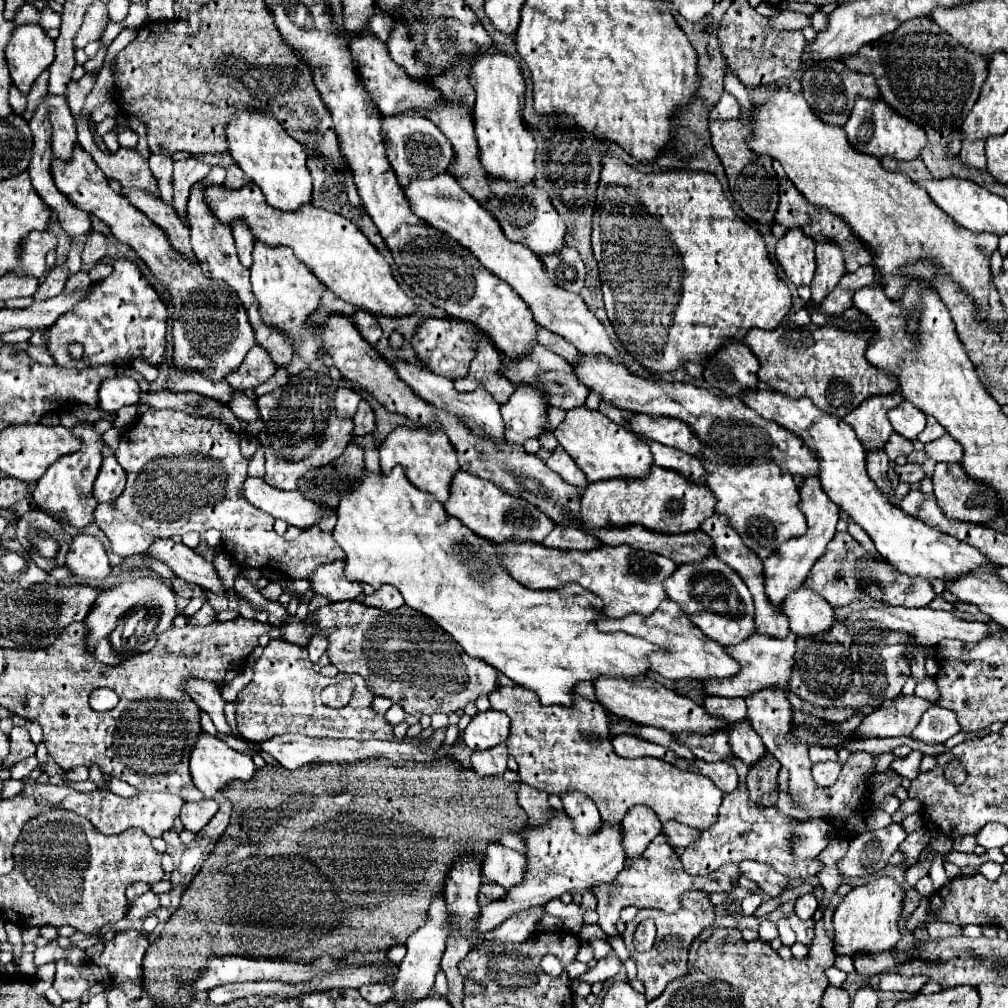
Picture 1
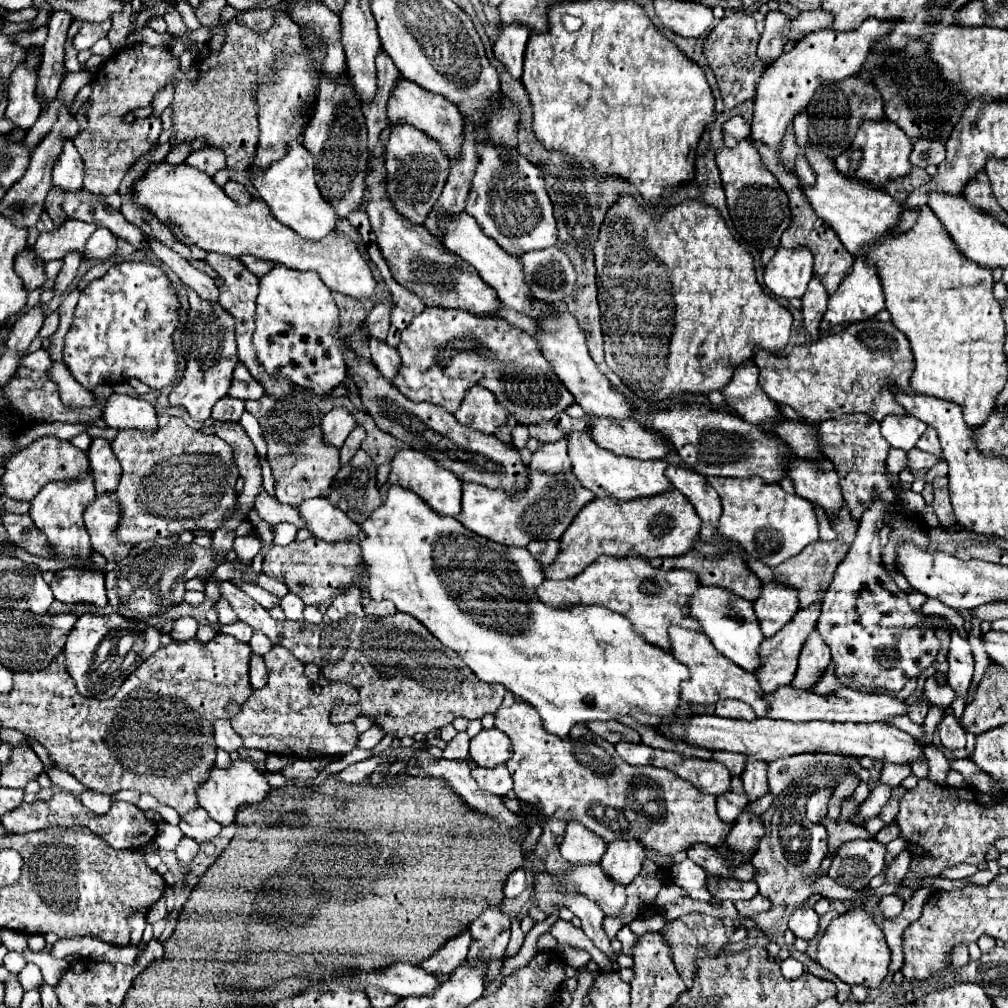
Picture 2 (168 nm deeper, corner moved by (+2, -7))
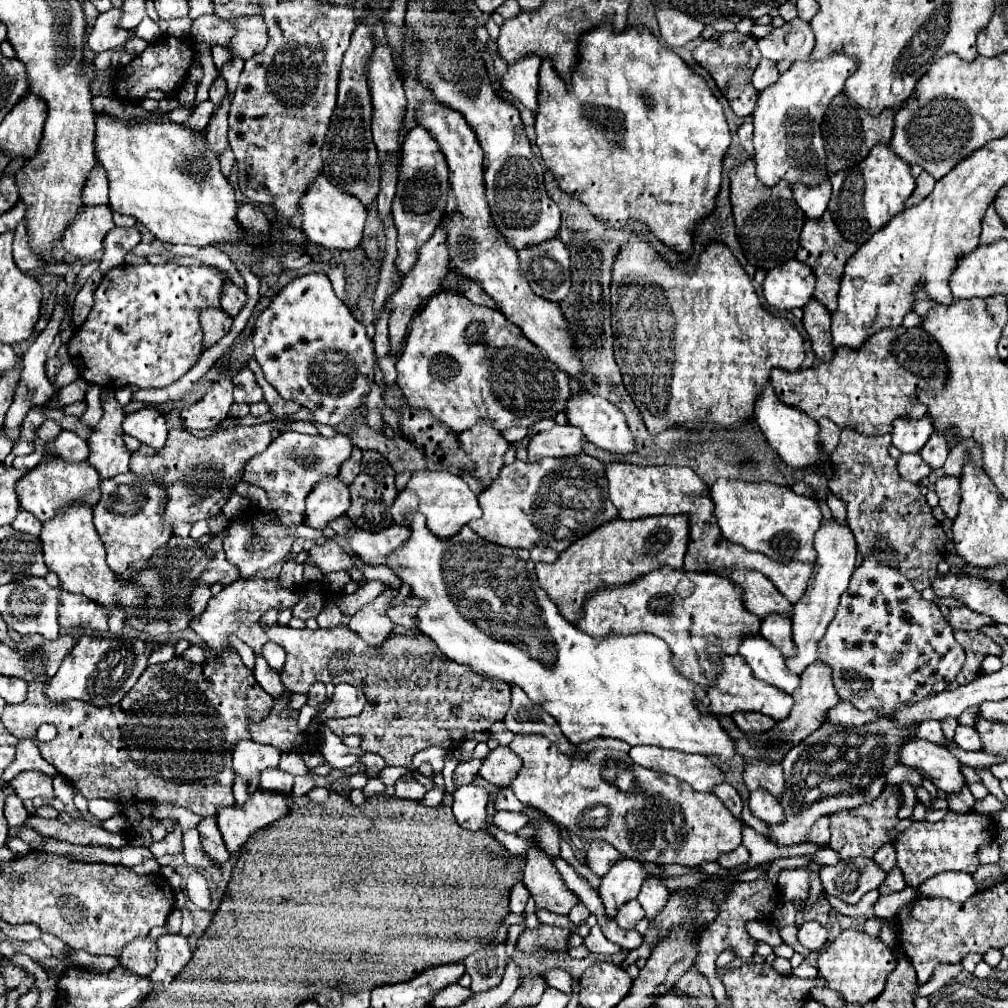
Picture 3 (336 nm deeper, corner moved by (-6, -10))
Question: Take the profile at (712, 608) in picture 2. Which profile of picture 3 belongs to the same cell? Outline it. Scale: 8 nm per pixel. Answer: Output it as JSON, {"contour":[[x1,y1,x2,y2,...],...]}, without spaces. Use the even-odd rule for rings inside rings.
{"contour":[[746,635,738,647,738,653,746,659,754,677,766,681,774,687,782,687,782,691,794,693,800,685,800,677,792,675,784,667,784,657,772,643,768,643,762,635]]}

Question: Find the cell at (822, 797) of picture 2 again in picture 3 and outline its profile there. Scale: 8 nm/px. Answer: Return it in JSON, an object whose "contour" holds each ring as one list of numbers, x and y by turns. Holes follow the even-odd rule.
{"contour":[[824,815,816,821,816,825,812,827,810,835,808,835,810,843,818,843,818,845,826,845,830,841,830,817]]}

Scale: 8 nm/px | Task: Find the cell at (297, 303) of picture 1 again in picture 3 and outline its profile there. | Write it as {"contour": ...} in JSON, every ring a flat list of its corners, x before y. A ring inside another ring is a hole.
{"contour":[[306,273,294,277,270,301,256,321,254,357,266,381,284,397,298,401,324,425,338,425,362,407,368,379,374,377,374,345,364,325,336,297,326,275]]}

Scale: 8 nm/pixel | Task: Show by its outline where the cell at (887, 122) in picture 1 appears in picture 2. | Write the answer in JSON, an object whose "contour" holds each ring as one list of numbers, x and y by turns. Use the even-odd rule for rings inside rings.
{"contour":[[890,120,862,122,856,132,856,138,850,146,850,152,846,150,842,156,838,156,834,160,834,166,838,168,840,174,844,174,848,178,858,178,858,180,872,184,874,188,884,188,884,184,888,180,908,176,908,172,912,170,912,164,908,160,910,152,912,152,912,142]]}

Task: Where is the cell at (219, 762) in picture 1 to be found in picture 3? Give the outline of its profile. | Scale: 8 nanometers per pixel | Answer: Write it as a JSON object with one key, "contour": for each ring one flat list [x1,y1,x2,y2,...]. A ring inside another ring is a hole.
{"contour":[[258,789,244,805,220,807,216,811,216,819,228,851,238,851,256,829,274,823,286,813,288,801,282,793]]}

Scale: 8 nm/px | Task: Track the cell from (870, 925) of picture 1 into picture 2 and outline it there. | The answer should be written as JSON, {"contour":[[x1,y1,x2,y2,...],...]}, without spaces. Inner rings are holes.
{"contour":[[856,908,846,914,840,914,830,922,824,936,820,938,816,962,850,986,862,984,866,988,878,988,888,974,890,950,874,918,864,908]]}

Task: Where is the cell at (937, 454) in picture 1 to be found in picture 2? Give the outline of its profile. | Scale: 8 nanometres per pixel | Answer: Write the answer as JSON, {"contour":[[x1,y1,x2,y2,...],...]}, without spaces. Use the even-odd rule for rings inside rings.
{"contour":[[918,448,908,450,908,470,930,470,934,464,938,462,938,458,934,454,922,452]]}

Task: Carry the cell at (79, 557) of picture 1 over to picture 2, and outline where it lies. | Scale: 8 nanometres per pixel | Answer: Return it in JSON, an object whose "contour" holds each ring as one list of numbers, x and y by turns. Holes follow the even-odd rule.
{"contour":[[58,570,54,580,50,582,52,594,58,602,64,604,94,604,98,608,104,608,108,604,106,588,104,588,104,576,96,570]]}

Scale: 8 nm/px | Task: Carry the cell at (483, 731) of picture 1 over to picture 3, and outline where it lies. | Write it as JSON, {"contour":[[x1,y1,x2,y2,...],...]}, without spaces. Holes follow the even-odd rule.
{"contour":[[502,745,486,755,480,767,480,775,496,787,508,787,512,779,518,775,520,767,522,759,508,745]]}

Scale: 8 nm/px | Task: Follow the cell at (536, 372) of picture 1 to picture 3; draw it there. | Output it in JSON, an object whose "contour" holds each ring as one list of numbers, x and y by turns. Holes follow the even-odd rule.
{"contour":[[438,291,432,295,422,311,412,319,410,335,396,363,396,371,396,383,402,389,406,401,412,407,432,411,438,421,456,433,466,431,482,417,492,419,500,431,506,431,508,427,528,429,534,423,564,411,566,401,572,395,568,377,524,337,520,327,508,321,500,311,474,305,466,297,452,295,448,291]]}

